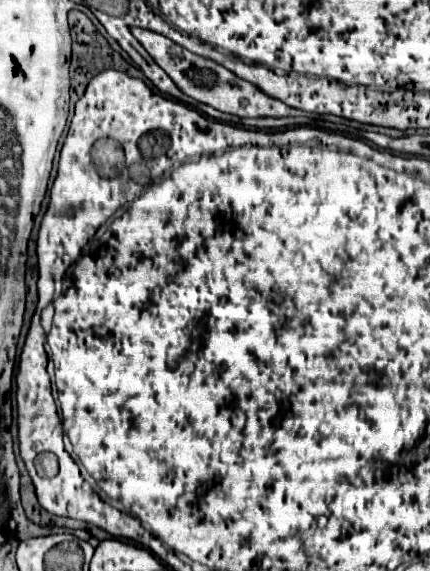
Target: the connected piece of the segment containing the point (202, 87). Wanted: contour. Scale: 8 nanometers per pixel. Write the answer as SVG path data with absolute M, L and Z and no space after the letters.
M131 28L131 34L141 42L141 46L149 52L149 56L169 74L169 78L179 86L181 92L185 92L187 96L195 98L197 102L213 106L215 110L221 110L221 112L227 112L227 114L233 114L233 116L241 116L241 118L307 116L313 119L330 121L326 117L331 115L302 112L301 110L291 108L291 106L285 106L283 102L279 102L275 98L265 96L253 84L237 78L233 72L229 72L227 68L219 66L217 62L193 54L193 52L181 48L179 44L175 44L173 40L169 40L169 38L161 36L161 34L155 34L155 32L145 30L145 28Z

